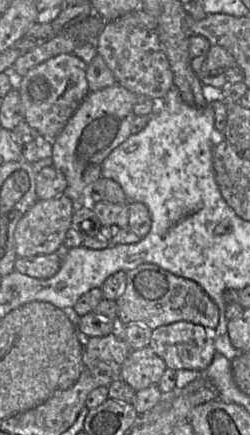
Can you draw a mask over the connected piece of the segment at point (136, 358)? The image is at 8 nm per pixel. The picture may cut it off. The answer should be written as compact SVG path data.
M148 345L127 356L119 367L119 376L137 392L157 385L166 369L165 362Z

